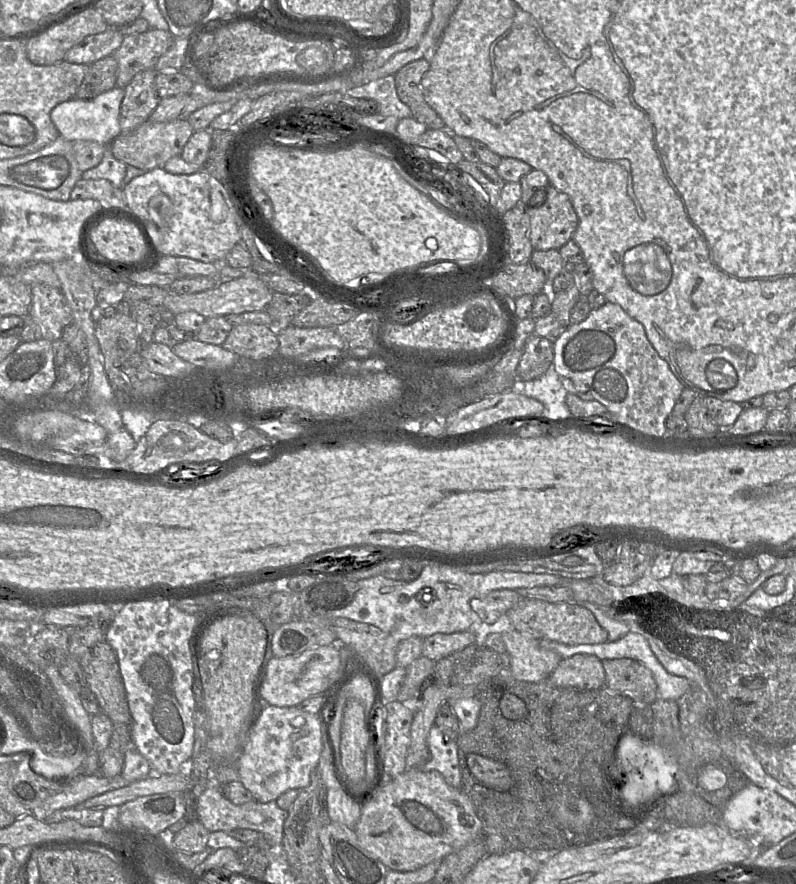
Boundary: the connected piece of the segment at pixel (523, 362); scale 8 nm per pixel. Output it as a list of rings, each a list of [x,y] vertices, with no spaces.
[[[531,335],[517,367],[517,381],[528,382],[543,375],[553,363],[553,341]]]

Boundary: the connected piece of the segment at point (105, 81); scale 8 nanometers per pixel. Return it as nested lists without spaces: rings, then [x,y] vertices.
[[[113,56],[104,57],[89,65],[75,98],[89,100],[116,87],[117,68]]]

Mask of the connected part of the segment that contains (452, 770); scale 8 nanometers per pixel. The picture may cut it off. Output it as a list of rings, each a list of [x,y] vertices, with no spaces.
[[[433,725],[428,735],[428,748],[430,758],[421,770],[438,771],[448,785],[464,792],[457,741],[445,740],[442,731]]]

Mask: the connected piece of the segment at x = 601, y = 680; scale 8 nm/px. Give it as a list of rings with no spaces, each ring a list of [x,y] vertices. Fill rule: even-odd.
[[[575,654],[562,659],[547,681],[556,687],[596,690],[605,686],[605,671],[596,656]]]

